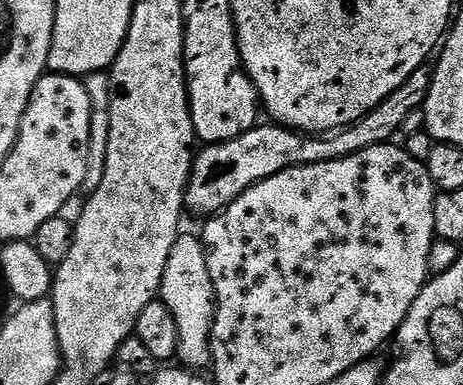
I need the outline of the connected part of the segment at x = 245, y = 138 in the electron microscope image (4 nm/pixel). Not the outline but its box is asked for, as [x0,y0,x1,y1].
[185,68,433,216]

